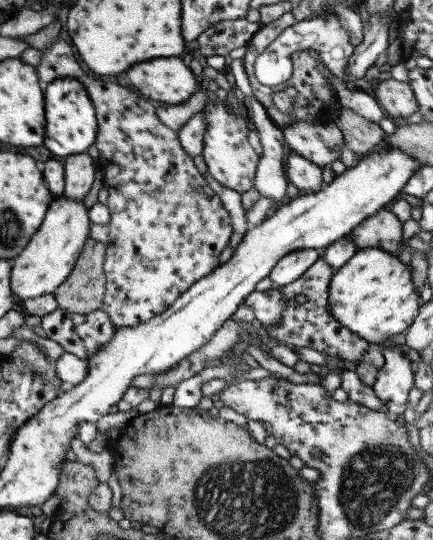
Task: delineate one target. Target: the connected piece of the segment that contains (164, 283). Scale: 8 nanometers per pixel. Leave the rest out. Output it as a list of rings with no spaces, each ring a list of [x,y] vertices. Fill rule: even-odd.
[[[58,37],[56,41],[52,41],[48,47],[42,49],[42,60],[36,64],[35,71],[38,75],[38,81],[41,84],[42,89],[47,86],[48,83],[54,81],[54,79],[62,79],[62,77],[72,77],[76,81],[82,83],[84,91],[88,93],[90,104],[95,109],[95,121],[97,122],[97,133],[95,134],[94,147],[98,149],[100,159],[104,159],[108,166],[102,168],[104,171],[104,185],[103,187],[108,192],[108,198],[106,199],[106,207],[110,212],[110,219],[108,221],[108,242],[105,247],[105,258],[103,261],[103,272],[105,275],[105,292],[100,304],[100,309],[110,317],[114,328],[118,327],[134,327],[142,322],[149,320],[168,309],[169,305],[172,305],[176,298],[188,289],[189,285],[192,285],[198,279],[202,279],[205,275],[209,275],[218,263],[218,256],[221,251],[227,247],[230,237],[232,235],[232,226],[228,212],[222,207],[222,202],[218,199],[218,196],[208,188],[205,183],[205,179],[198,173],[192,158],[188,156],[179,143],[177,133],[162,125],[160,119],[155,115],[155,109],[150,105],[149,101],[146,101],[140,96],[136,95],[127,88],[120,87],[120,85],[114,85],[114,83],[106,83],[102,85],[102,81],[98,79],[90,79],[86,77],[86,74],[82,72],[82,69],[78,66],[79,62],[76,57],[76,53],[72,45],[67,38]]]

